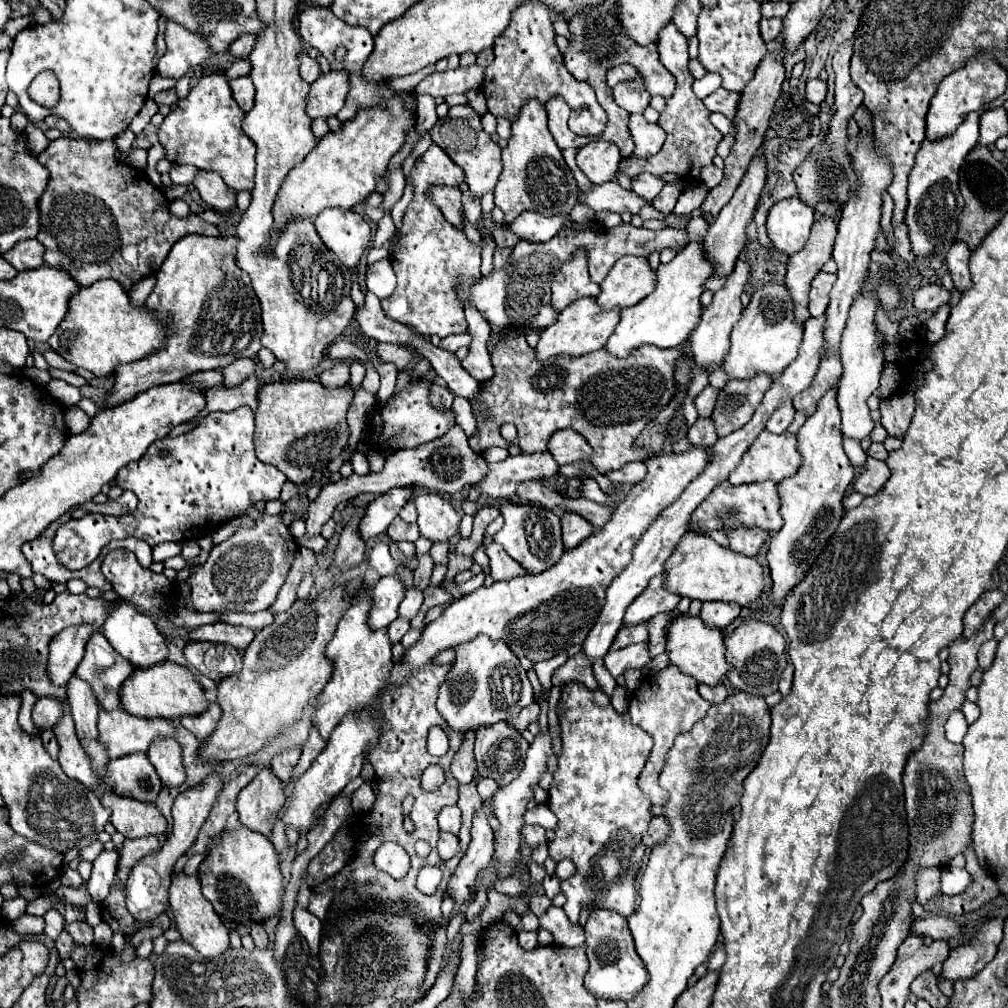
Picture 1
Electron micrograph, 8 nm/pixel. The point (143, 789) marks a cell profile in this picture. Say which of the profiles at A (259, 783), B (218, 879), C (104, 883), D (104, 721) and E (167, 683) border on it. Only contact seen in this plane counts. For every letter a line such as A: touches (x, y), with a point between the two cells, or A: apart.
A: apart
B: apart
C: apart
D: touches (127, 754)
E: apart

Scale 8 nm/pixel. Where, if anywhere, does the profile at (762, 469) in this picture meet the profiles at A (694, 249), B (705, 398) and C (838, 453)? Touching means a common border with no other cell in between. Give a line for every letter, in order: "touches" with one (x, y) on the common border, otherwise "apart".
A: apart
B: apart
C: touches (800, 461)

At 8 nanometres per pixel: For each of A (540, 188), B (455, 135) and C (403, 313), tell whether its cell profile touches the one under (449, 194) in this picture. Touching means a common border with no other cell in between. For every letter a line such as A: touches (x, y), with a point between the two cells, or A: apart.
A: apart
B: touches (461, 207)
C: touches (438, 207)

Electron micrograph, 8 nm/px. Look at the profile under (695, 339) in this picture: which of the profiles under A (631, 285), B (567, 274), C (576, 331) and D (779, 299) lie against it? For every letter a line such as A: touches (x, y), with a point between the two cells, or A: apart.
A: apart
B: apart
C: apart
D: touches (730, 335)

